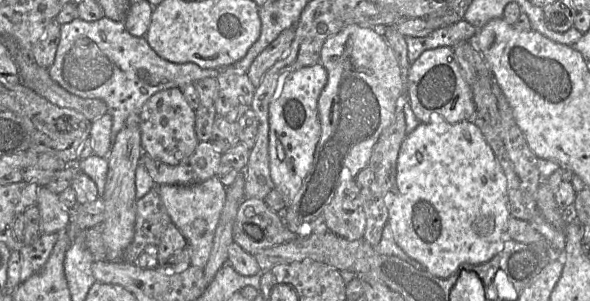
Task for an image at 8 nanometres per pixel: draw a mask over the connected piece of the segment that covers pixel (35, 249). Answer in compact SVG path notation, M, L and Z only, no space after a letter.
M41 234L30 245L20 245L20 282L37 273L48 260L58 239L58 234Z

